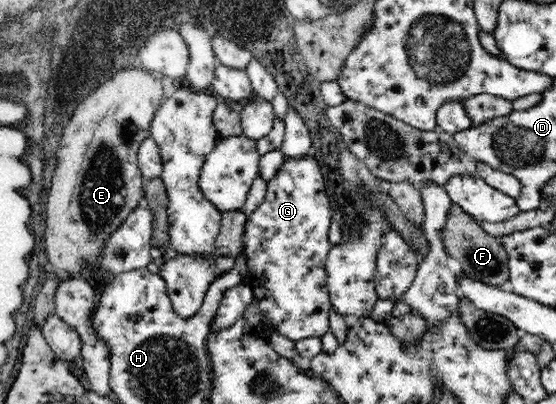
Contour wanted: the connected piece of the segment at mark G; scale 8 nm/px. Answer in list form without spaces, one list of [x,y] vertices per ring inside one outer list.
[[[312,153],[296,159],[286,158],[278,174],[267,183],[264,203],[260,203],[260,207],[246,217],[242,241],[248,271],[242,277],[242,283],[252,288],[263,318],[272,323],[280,335],[293,342],[307,337],[322,337],[330,332],[331,305],[325,270],[325,261],[333,246],[328,238],[330,219],[330,199],[324,192],[320,164]]]

